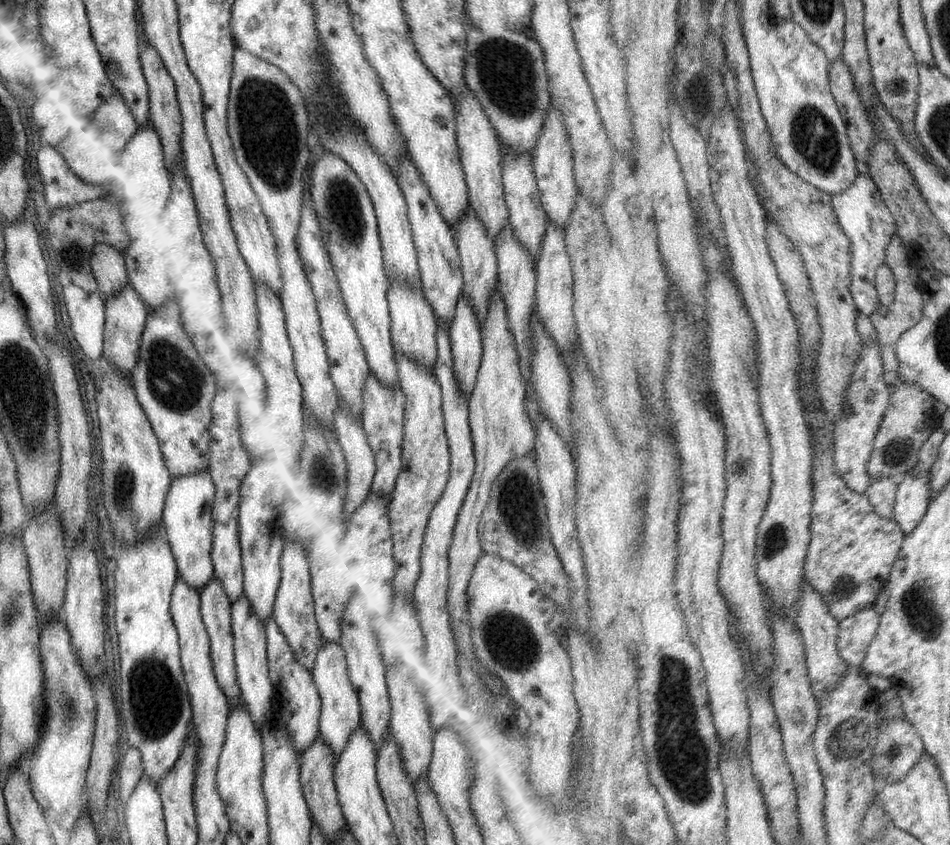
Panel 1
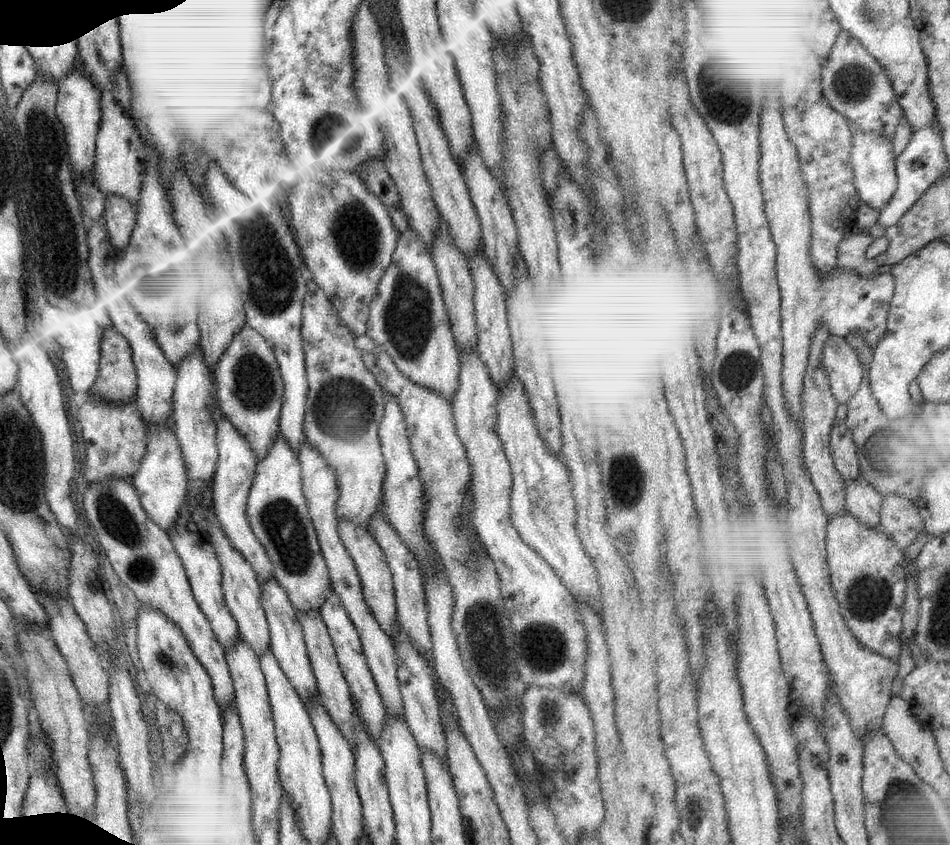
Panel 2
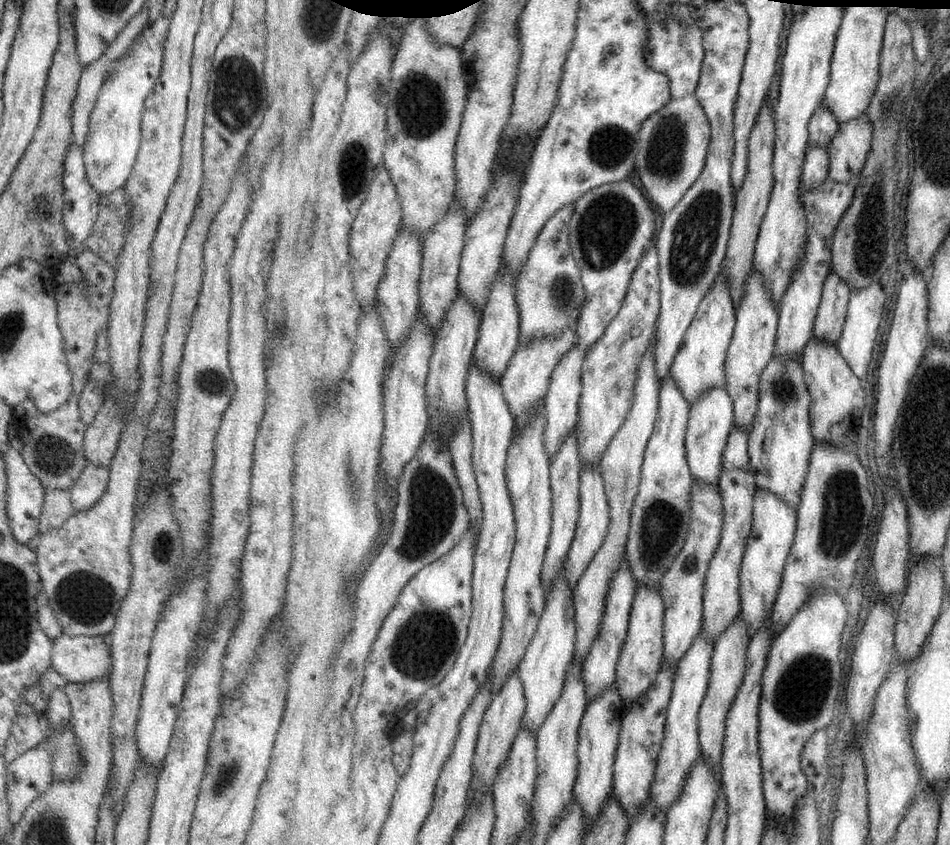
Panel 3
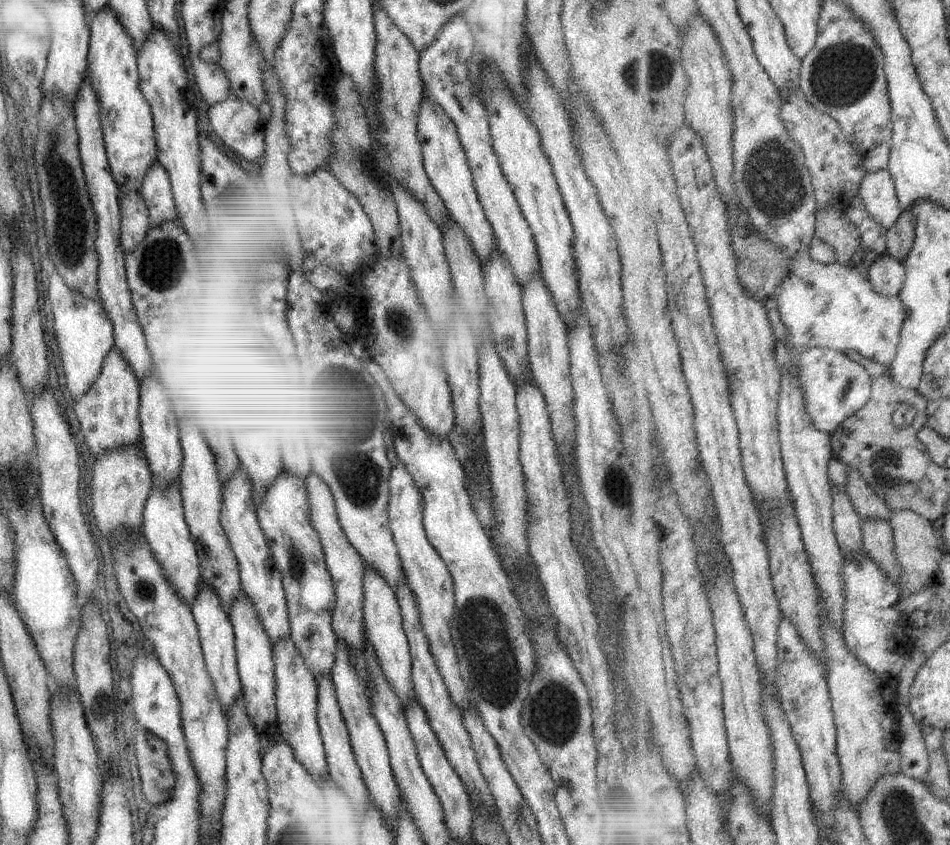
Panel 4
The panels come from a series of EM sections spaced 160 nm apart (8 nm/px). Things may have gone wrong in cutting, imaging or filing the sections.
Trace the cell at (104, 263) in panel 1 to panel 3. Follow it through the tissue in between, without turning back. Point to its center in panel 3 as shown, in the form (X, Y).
(831, 315)

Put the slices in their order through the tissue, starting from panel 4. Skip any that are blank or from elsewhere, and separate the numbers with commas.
4, 2, 3, 1

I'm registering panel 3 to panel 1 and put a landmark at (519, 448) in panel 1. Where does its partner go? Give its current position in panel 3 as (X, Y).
(425, 458)

